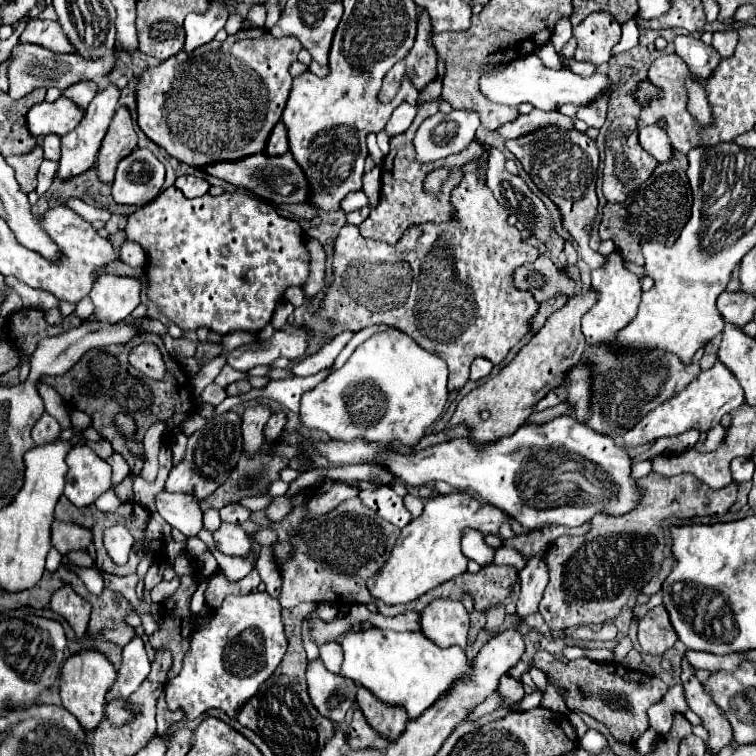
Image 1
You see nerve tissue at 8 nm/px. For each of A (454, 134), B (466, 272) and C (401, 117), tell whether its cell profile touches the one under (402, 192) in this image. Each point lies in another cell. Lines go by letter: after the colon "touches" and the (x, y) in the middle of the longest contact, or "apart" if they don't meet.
A: touches (434, 160)
B: touches (424, 221)
C: touches (409, 125)

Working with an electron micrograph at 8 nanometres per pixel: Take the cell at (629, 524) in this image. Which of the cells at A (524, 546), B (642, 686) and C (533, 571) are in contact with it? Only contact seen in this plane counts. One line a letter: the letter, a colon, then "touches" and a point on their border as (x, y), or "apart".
A: touches (569, 534)
B: apart
C: touches (547, 581)

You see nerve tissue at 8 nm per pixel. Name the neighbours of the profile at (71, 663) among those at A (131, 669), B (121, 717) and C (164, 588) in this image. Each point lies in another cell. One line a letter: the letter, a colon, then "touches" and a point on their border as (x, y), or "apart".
A: touches (111, 685)
B: touches (104, 708)
C: apart

